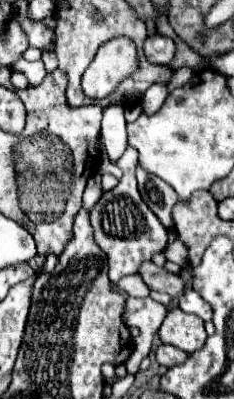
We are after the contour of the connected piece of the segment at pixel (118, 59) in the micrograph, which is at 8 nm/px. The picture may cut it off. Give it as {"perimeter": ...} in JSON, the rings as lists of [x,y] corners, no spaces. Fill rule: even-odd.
{"perimeter":[[[126,37],[110,39],[98,49],[96,57],[86,69],[82,87],[86,95],[102,99],[110,95],[118,87],[118,83],[122,83],[122,79],[134,75],[134,69],[138,69],[138,53],[134,41]]]}

